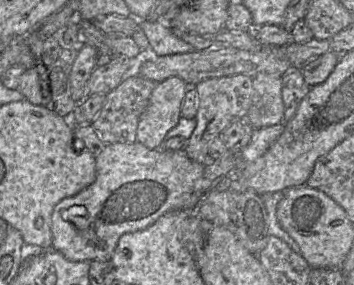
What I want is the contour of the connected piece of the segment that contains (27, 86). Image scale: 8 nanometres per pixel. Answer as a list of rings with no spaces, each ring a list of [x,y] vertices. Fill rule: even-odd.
[[[36,62],[31,68],[27,68],[20,77],[17,90],[31,104],[47,106],[50,101],[47,67],[41,62]]]

